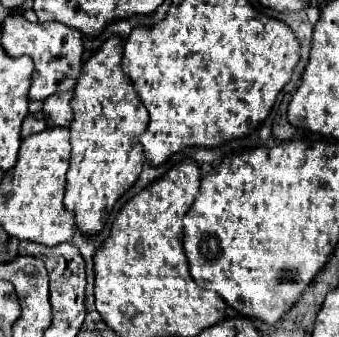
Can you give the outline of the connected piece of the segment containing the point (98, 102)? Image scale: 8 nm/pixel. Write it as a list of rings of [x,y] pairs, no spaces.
[[[118,36],[84,64],[74,88],[74,120],[70,122],[72,162],[66,180],[66,210],[74,212],[76,228],[84,236],[98,236],[116,200],[138,180],[144,166],[140,136],[148,126],[148,112],[142,108],[132,82],[122,70],[122,40]]]

